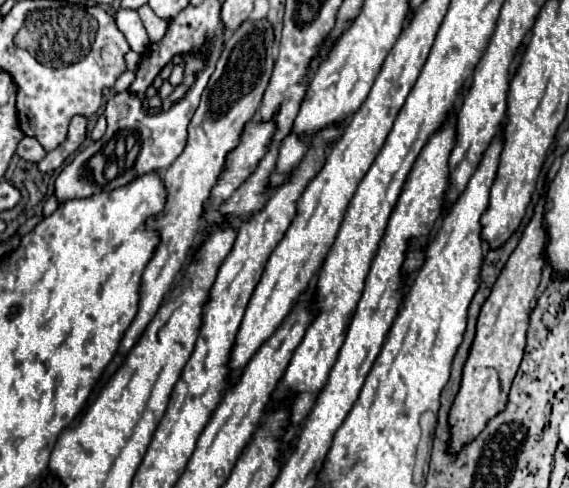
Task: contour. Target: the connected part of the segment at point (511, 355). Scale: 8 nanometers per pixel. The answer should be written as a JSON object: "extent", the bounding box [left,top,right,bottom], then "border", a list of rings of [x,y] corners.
{"extent":[447,198,547,454],"border":[[[541,198],[539,204],[535,206],[535,214],[531,222],[527,224],[527,228],[523,230],[519,246],[515,248],[509,262],[505,264],[501,278],[497,278],[493,294],[481,308],[481,314],[477,320],[477,336],[473,340],[469,358],[463,368],[461,388],[449,412],[449,428],[451,428],[451,440],[447,446],[449,454],[459,454],[467,444],[471,444],[485,430],[487,422],[499,412],[503,412],[507,406],[509,390],[523,358],[525,332],[529,324],[529,304],[535,296],[535,290],[539,286],[539,280],[545,268],[543,248],[547,242],[547,234],[541,224],[543,202],[545,200]]]}

